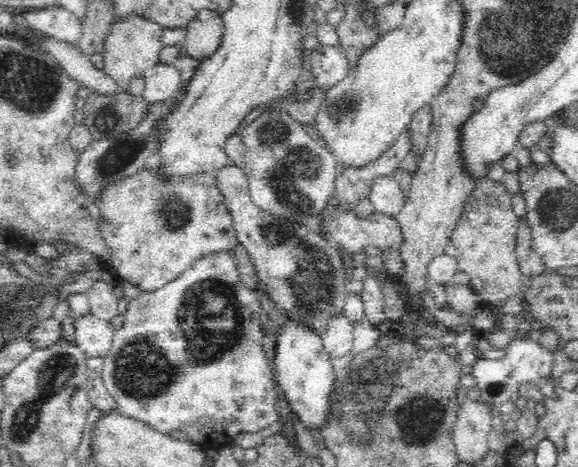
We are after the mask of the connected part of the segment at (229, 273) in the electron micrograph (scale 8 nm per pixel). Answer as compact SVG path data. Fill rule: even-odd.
M229 252L211 253L201 257L194 265L180 274L174 281L158 291L141 294L129 303L122 329L116 331L111 352L105 357L102 380L110 396L117 402L117 410L121 415L148 424L157 433L169 436L172 431L180 431L189 436L189 440L200 445L209 443L210 447L220 449L236 443L247 432L260 433L278 420L277 396L274 389L273 367L264 349L265 331L261 324L262 300L261 292L248 287L238 277L238 268Z

